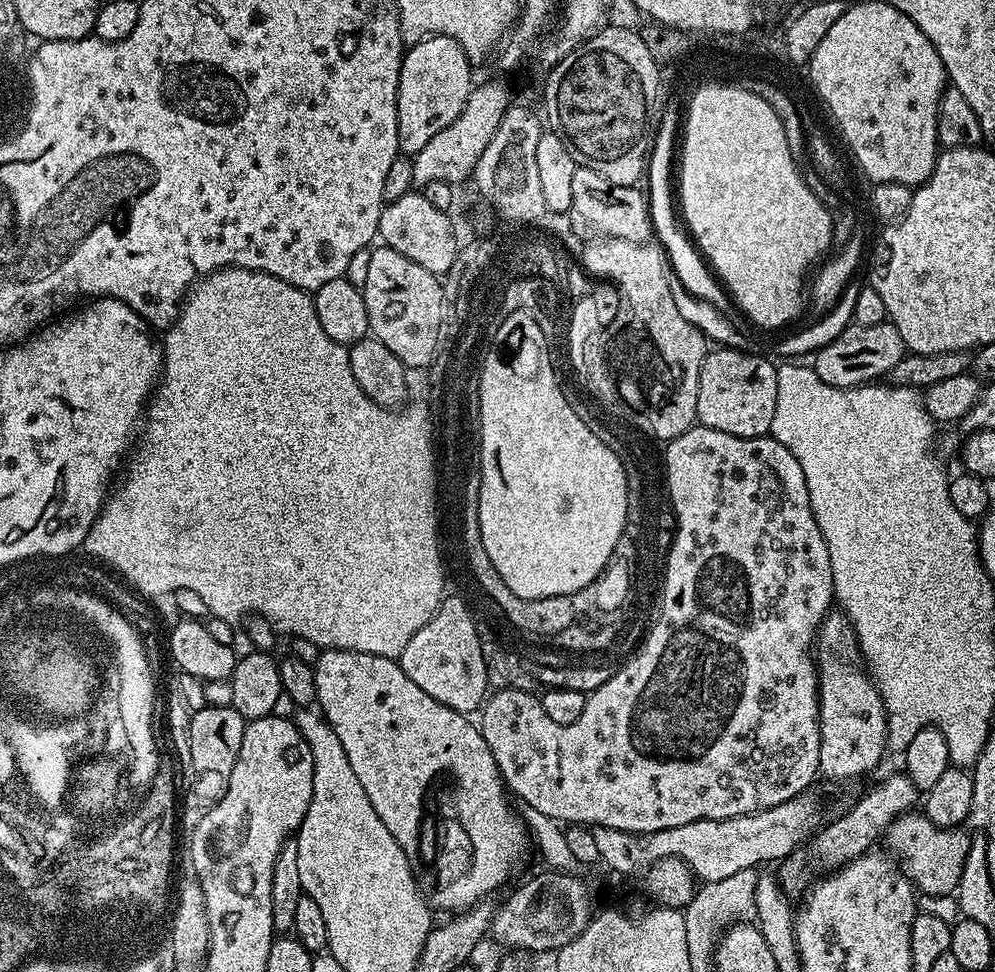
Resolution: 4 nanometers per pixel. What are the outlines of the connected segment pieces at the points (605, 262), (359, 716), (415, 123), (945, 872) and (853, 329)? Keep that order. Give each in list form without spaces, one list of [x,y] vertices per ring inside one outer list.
[[[592,238],[589,241],[580,254],[578,253],[579,263],[584,271],[590,277],[603,278],[614,284],[620,296],[628,296],[627,311],[630,316],[643,321],[648,328],[652,327],[659,334],[657,341],[660,342],[660,351],[664,352],[668,364],[683,372],[683,381],[675,397],[655,419],[656,432],[660,433],[660,442],[678,438],[697,423],[698,382],[704,360],[710,351],[710,341],[690,322],[686,322],[677,309],[674,303],[677,293],[672,289],[674,280],[666,263],[666,253],[659,243],[639,244],[607,238]]]
[[[326,648],[317,657],[312,674],[316,687],[315,703],[334,734],[338,734],[338,742],[342,742],[342,750],[346,750],[346,758],[350,758],[350,766],[358,782],[362,782],[366,798],[370,798],[370,806],[378,810],[378,818],[386,822],[386,830],[394,834],[398,846],[407,849],[411,844],[419,845],[422,809],[425,807],[428,784],[441,774],[447,774],[454,782],[460,783],[460,816],[464,816],[472,844],[476,844],[476,865],[470,874],[466,902],[471,906],[483,901],[499,884],[506,883],[508,875],[519,866],[520,859],[530,849],[530,837],[521,817],[517,813],[515,816],[508,805],[510,796],[504,779],[500,776],[494,754],[490,754],[490,746],[486,746],[486,738],[482,738],[479,727],[473,721],[471,724],[468,721],[471,719],[465,713],[450,710],[450,706],[442,706],[438,698],[430,698],[426,690],[410,682],[399,663],[390,656]]]
[[[452,36],[423,37],[401,57],[398,110],[398,144],[401,155],[413,156],[442,128],[454,122],[462,112],[474,86],[470,76],[471,61]]]
[[[920,812],[904,813],[888,828],[889,851],[897,858],[905,875],[923,894],[952,894],[961,878],[962,866],[969,852],[971,835],[963,827],[942,828]]]
[[[853,322],[838,334],[838,338],[819,348],[814,356],[814,367],[818,378],[830,386],[859,388],[887,377],[905,354],[902,334],[898,334],[891,322],[878,326],[862,326]]]

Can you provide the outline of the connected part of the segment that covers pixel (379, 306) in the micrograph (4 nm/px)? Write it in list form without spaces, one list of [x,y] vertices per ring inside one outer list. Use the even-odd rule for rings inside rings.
[[[376,247],[370,251],[370,267],[362,289],[368,331],[386,346],[386,350],[390,350],[390,354],[397,356],[405,368],[423,364],[431,356],[440,300],[446,294],[445,289],[438,277],[430,270],[422,270],[418,262],[402,258],[402,254],[393,248]]]

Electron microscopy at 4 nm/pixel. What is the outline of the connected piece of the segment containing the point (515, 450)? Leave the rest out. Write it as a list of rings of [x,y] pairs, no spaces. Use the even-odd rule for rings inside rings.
[[[524,334],[524,348],[516,348],[516,356],[491,354],[483,358],[480,368],[479,402],[480,480],[476,494],[478,508],[475,513],[480,523],[482,546],[486,554],[490,554],[490,562],[494,570],[498,570],[502,582],[506,582],[506,586],[510,586],[510,590],[522,598],[550,598],[580,592],[588,583],[594,582],[607,566],[614,544],[622,534],[627,514],[627,474],[623,470],[623,463],[615,456],[614,450],[610,450],[589,426],[578,421],[577,416],[567,412],[565,404],[558,402],[556,387],[550,386],[548,370],[540,372],[538,340],[532,340],[528,334]]]

